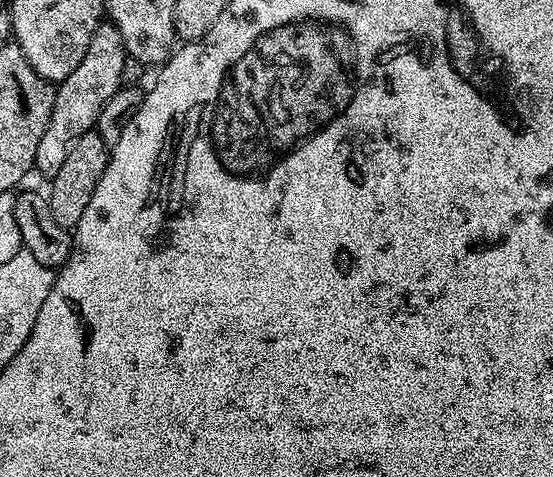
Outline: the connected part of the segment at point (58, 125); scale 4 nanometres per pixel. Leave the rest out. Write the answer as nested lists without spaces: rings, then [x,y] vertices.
[[[101,22],[94,38],[90,38],[90,50],[86,50],[82,62],[78,62],[74,74],[59,81],[56,88],[54,110],[50,114],[46,134],[42,134],[42,142],[38,142],[34,165],[37,173],[40,171],[45,178],[56,176],[62,162],[66,162],[66,154],[70,154],[70,146],[74,146],[74,142],[78,142],[82,134],[97,127],[103,104],[110,102],[111,96],[122,87],[124,60],[126,61],[124,43],[116,33],[116,28],[111,22]]]

